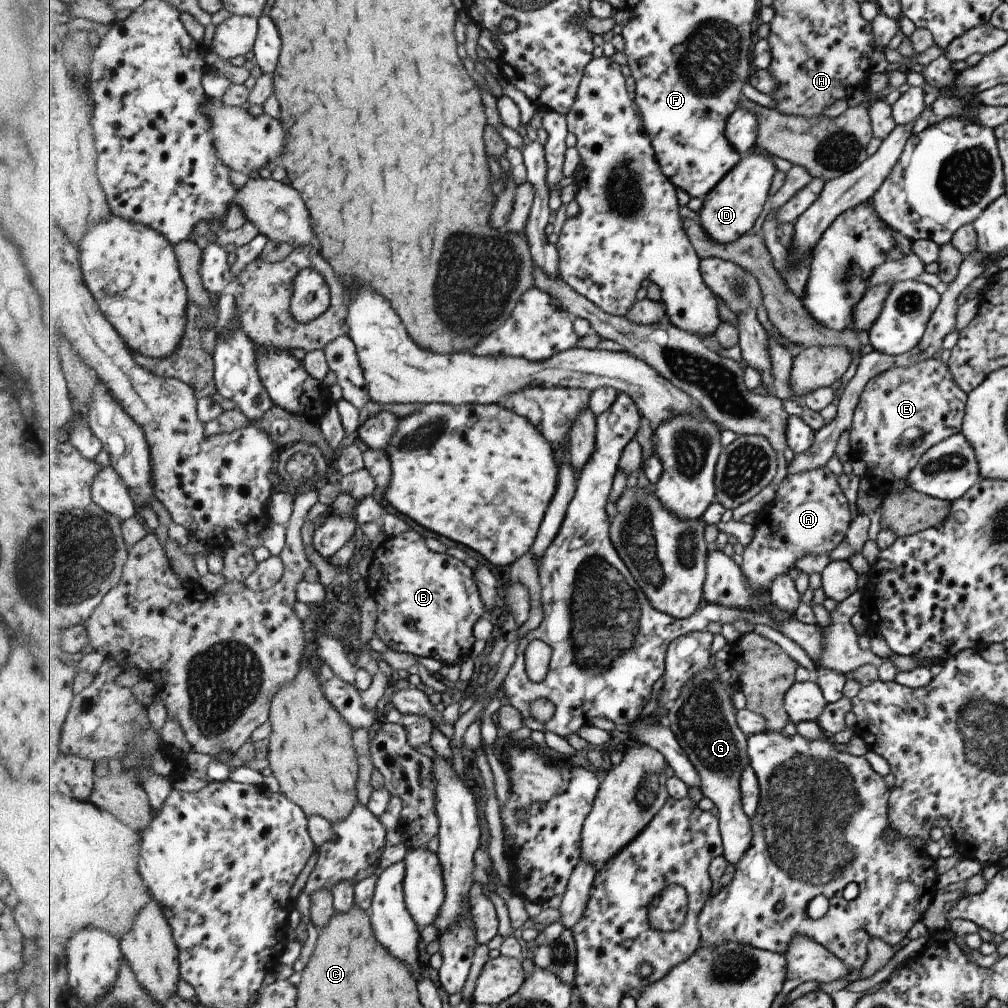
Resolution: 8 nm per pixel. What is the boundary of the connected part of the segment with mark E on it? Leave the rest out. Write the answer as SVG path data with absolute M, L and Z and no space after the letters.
M930 358L912 366L892 367L872 377L864 387L853 412L849 430L851 452L868 467L866 475L876 484L890 484L891 494L910 489L906 476L914 470L919 458L936 443L961 432L967 394L954 382L946 363Z

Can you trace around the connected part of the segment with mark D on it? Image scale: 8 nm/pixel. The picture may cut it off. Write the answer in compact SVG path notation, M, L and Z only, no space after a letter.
M752 152L744 155L738 168L734 168L730 174L706 197L706 204L699 213L702 226L708 230L708 234L720 242L720 244L734 244L737 240L743 239L760 220L764 214L764 204L768 204L772 194L772 184L778 174L778 166L774 158L768 152Z

